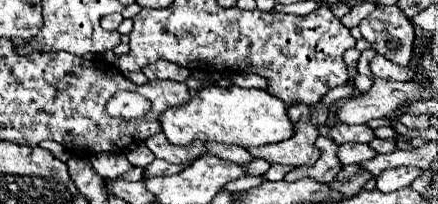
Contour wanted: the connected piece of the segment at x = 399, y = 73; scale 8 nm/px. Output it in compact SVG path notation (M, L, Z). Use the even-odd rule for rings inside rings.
M375 55L371 59L371 71L373 71L373 77L389 79L389 81L413 81L413 77L415 77L415 73L409 67L397 65L397 63L385 59L383 55Z

